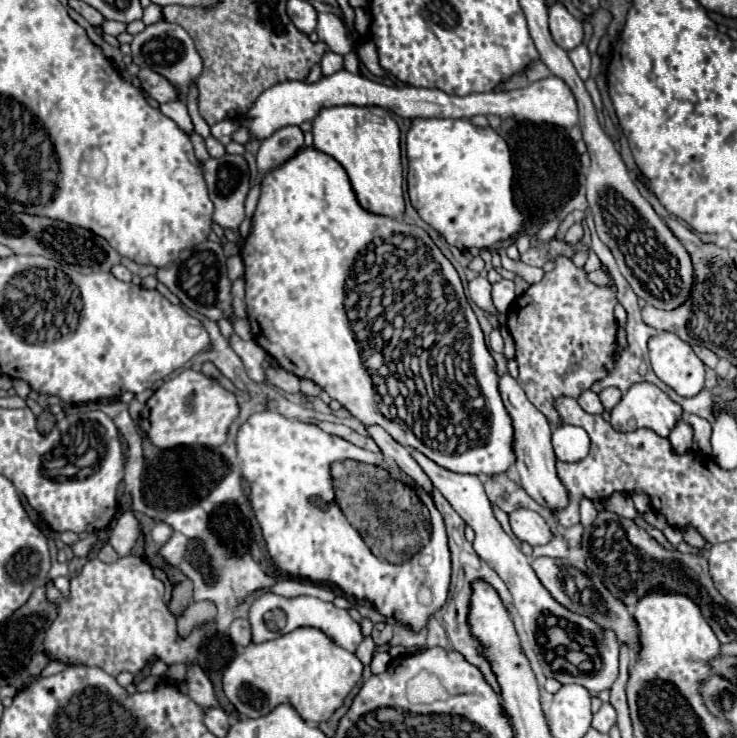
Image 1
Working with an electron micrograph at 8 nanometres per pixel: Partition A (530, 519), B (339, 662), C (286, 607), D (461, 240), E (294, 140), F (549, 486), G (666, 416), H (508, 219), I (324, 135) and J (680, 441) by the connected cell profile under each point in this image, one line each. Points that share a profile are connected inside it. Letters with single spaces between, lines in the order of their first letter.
A
B
C
D H
E
F
G
I
J

